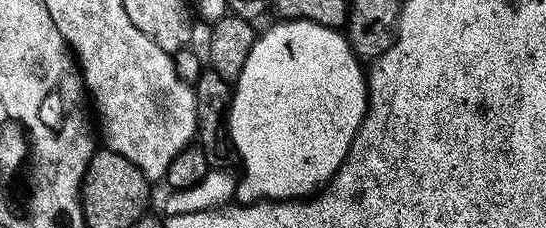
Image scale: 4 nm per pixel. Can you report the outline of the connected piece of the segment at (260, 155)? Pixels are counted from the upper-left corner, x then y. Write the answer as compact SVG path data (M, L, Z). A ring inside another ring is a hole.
M282 19L276 20L276 25L272 27L272 29L267 29L258 34L255 38L255 42L253 43L253 51L249 51L249 59L245 59L245 67L241 71L241 75L239 76L238 81L234 82L233 85L233 96L231 98L231 104L229 106L229 112L227 115L227 120L225 122L230 134L231 141L235 144L235 151L237 154L238 164L243 165L243 173L244 177L241 177L241 180L238 182L238 192L242 195L243 193L243 201L247 203L256 202L256 201L293 201L296 199L307 199L312 195L318 194L319 190L323 188L324 185L327 184L328 181L331 180L332 175L341 167L341 163L345 160L345 158L349 155L349 147L353 143L353 139L357 135L357 131L361 127L361 123L363 122L363 114L365 112L365 93L364 90L367 88L367 73L365 72L364 66L361 64L360 58L355 56L355 52L351 49L351 45L347 42L346 36L338 29L330 29L329 27L321 27L317 23L313 23L312 21L284 21Z

